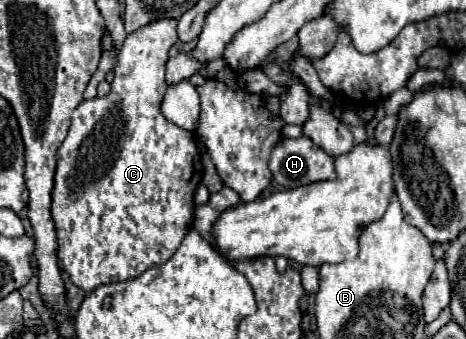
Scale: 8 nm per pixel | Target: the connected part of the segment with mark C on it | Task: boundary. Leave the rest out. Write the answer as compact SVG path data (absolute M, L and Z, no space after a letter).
M164 19L164 21L152 21L150 25L136 29L134 33L126 35L126 41L118 53L116 59L116 67L114 67L114 79L112 79L112 89L106 97L94 97L88 101L82 101L74 113L72 113L72 125L70 131L62 143L62 147L58 149L58 165L56 165L56 175L54 175L54 189L52 189L52 205L50 205L50 213L52 213L52 221L54 221L54 229L56 229L56 243L58 243L58 265L60 269L64 269L72 283L78 285L80 289L84 289L86 293L92 293L96 287L100 285L108 285L108 283L118 283L118 281L126 281L132 277L142 275L148 267L160 265L164 261L168 261L176 249L180 247L182 239L186 237L186 233L192 227L194 221L194 191L202 181L202 161L200 161L200 151L198 151L198 141L196 135L192 131L180 129L178 125L170 123L162 113L160 113L160 101L166 93L166 81L164 81L164 69L166 69L166 61L168 61L168 49L176 43L178 35L176 35L176 21L174 19Z

